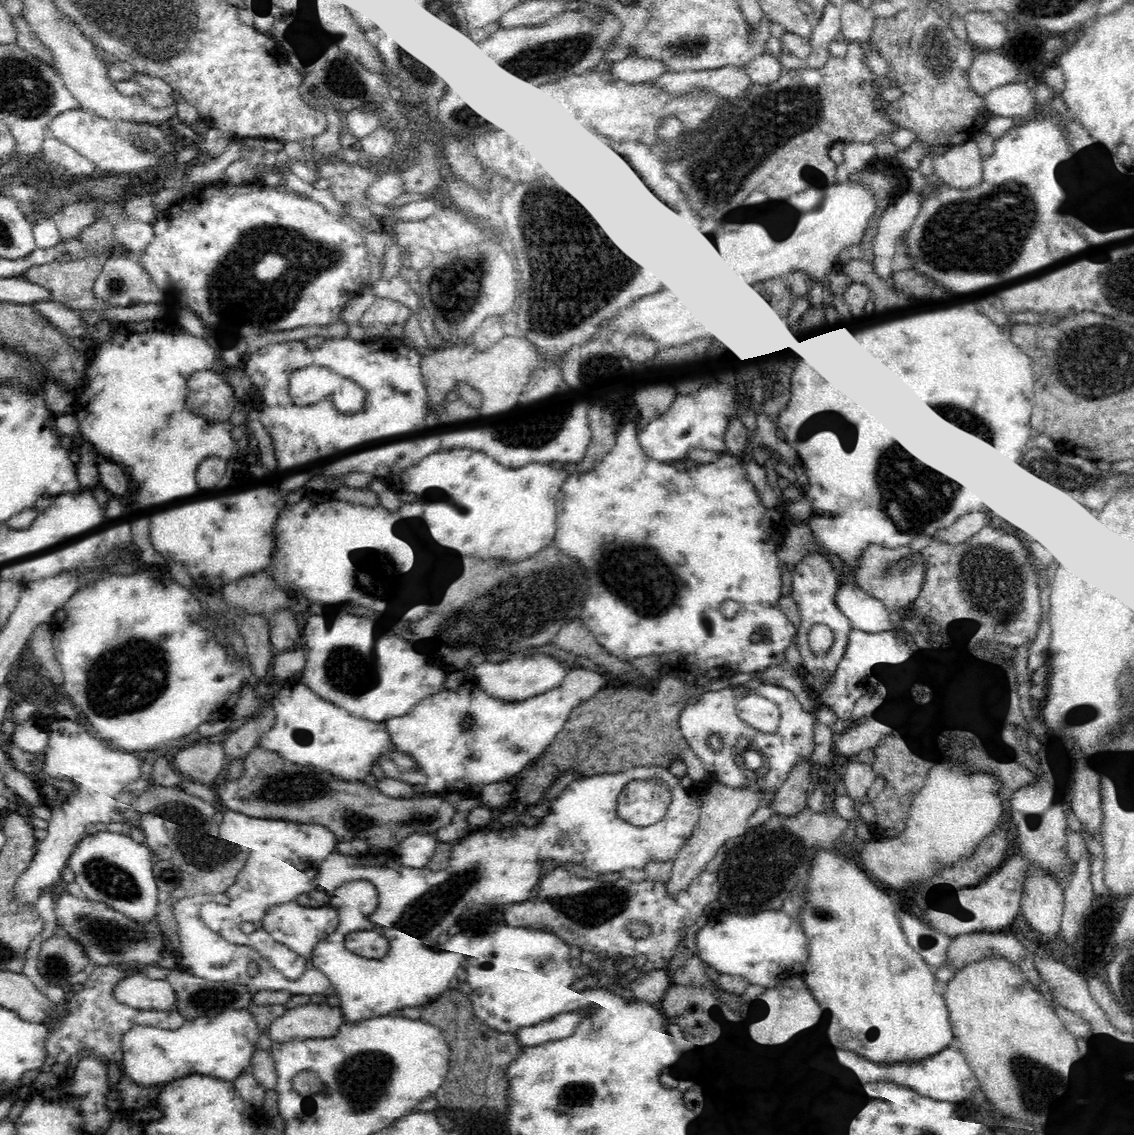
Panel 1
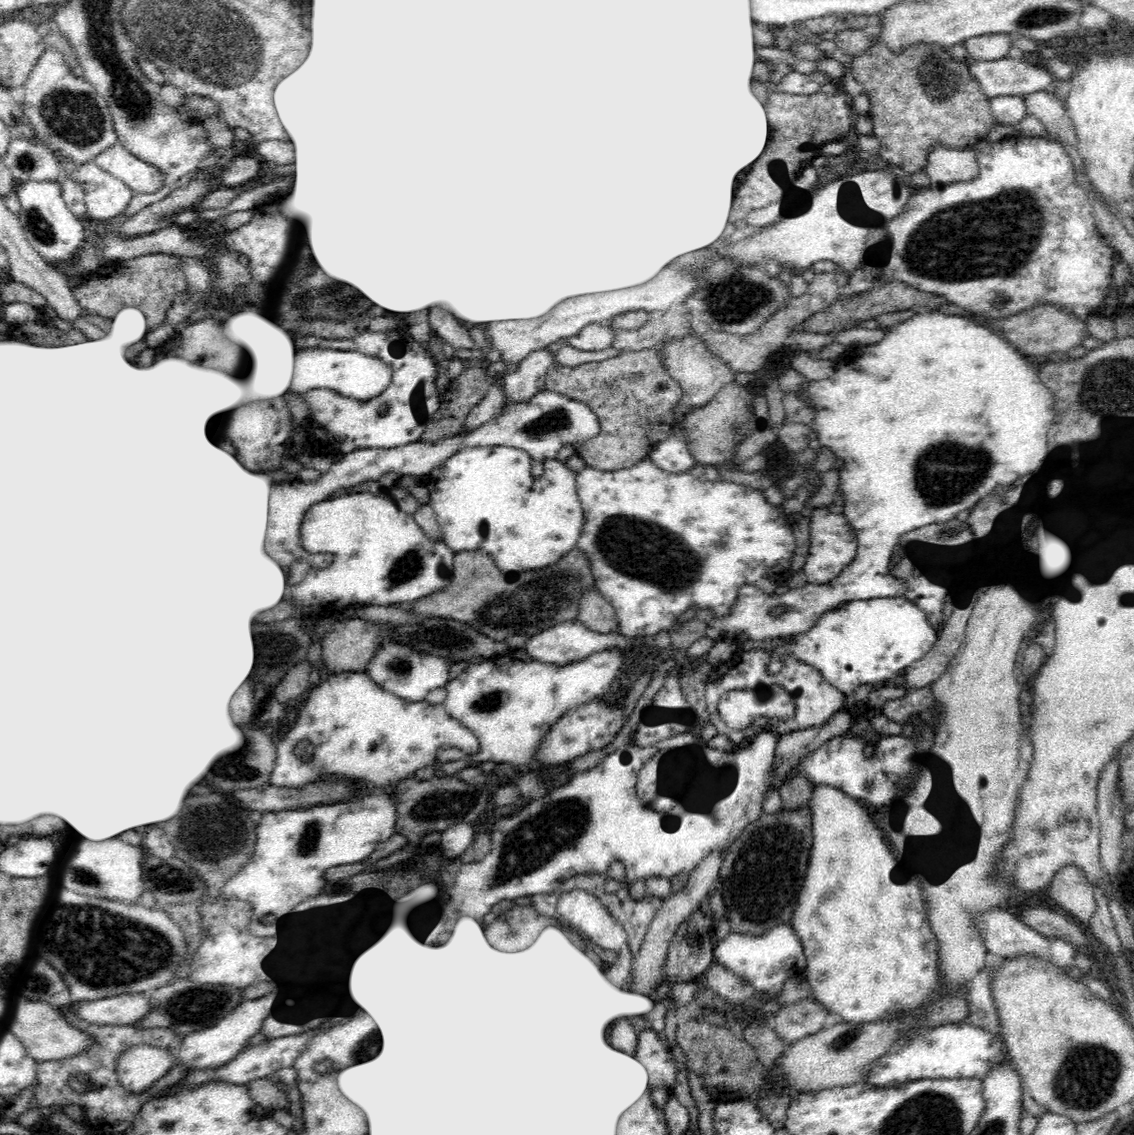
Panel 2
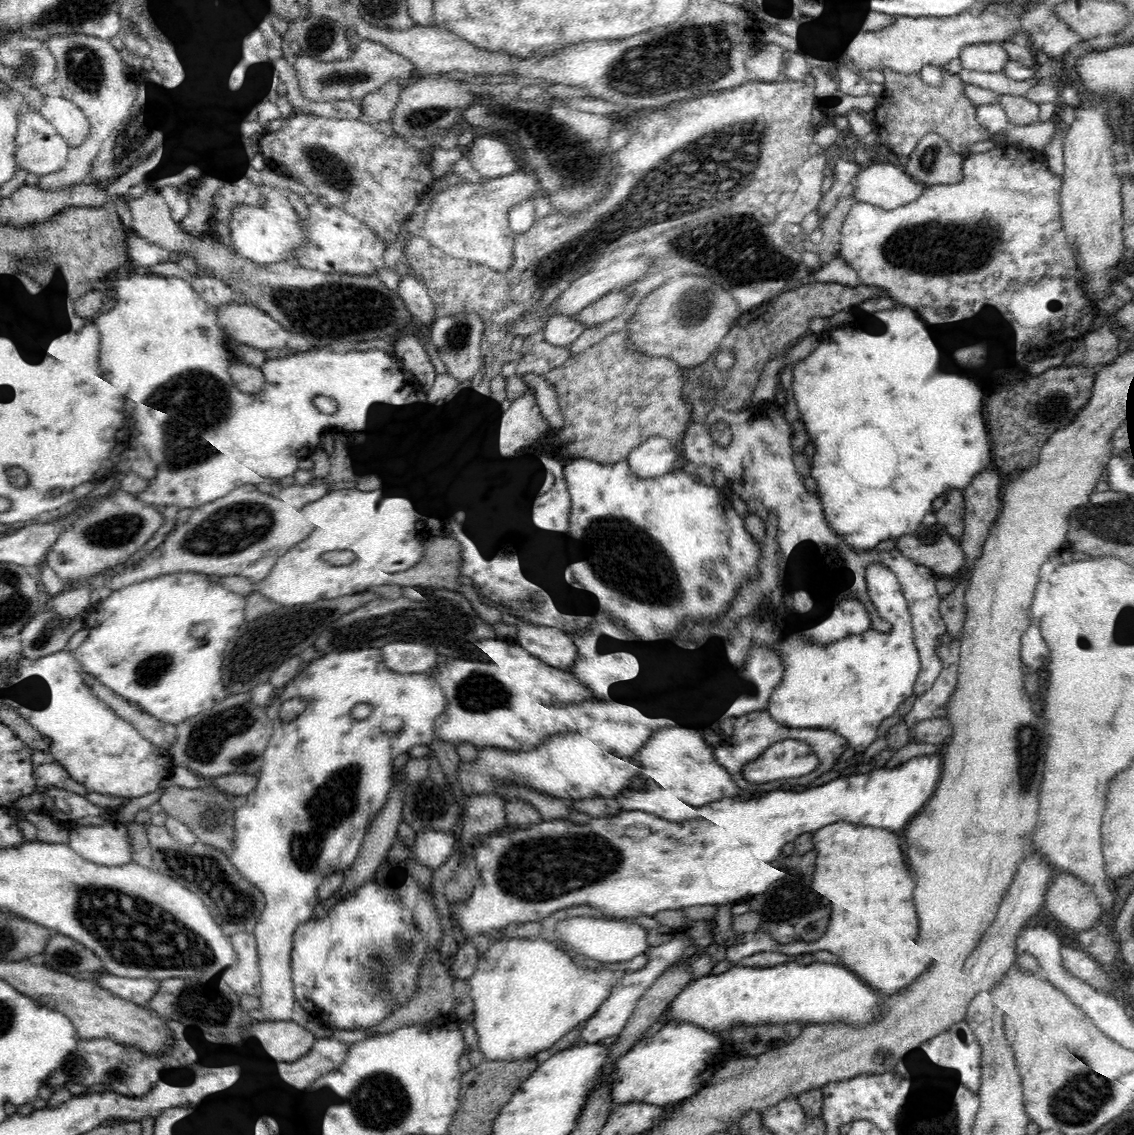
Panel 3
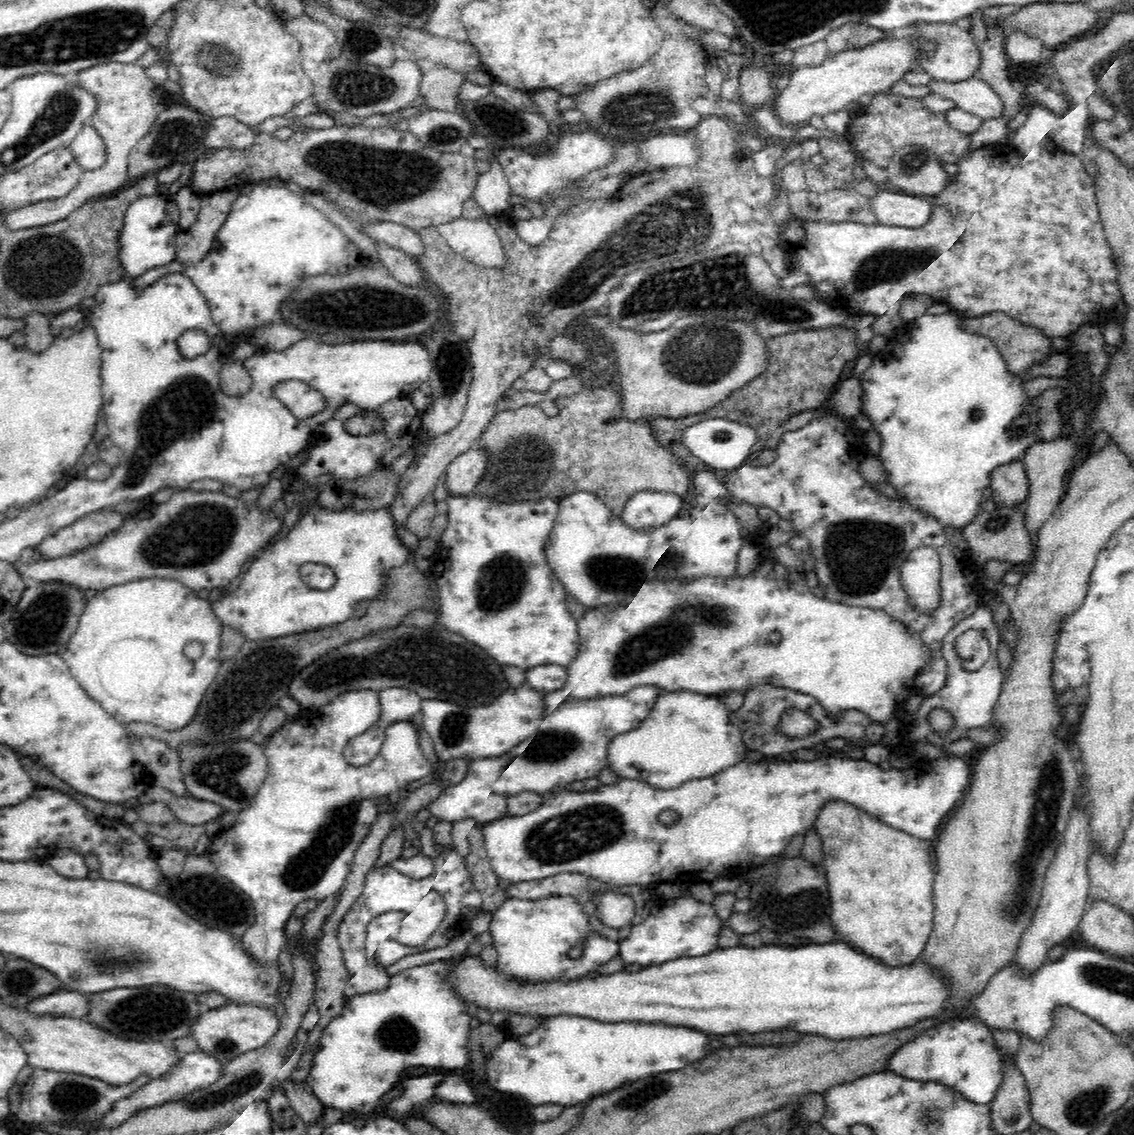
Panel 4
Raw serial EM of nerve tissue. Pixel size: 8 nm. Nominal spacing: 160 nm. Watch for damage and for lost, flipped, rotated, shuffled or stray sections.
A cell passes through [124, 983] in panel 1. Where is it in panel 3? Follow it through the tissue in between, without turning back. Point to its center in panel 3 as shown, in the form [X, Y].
[137, 991]

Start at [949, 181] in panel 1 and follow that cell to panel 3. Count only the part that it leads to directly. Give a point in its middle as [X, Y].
[933, 161]

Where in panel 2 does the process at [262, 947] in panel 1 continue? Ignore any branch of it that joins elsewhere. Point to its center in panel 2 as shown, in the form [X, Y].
[360, 733]

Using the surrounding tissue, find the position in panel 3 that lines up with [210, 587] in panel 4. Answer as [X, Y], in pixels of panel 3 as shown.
[230, 578]

